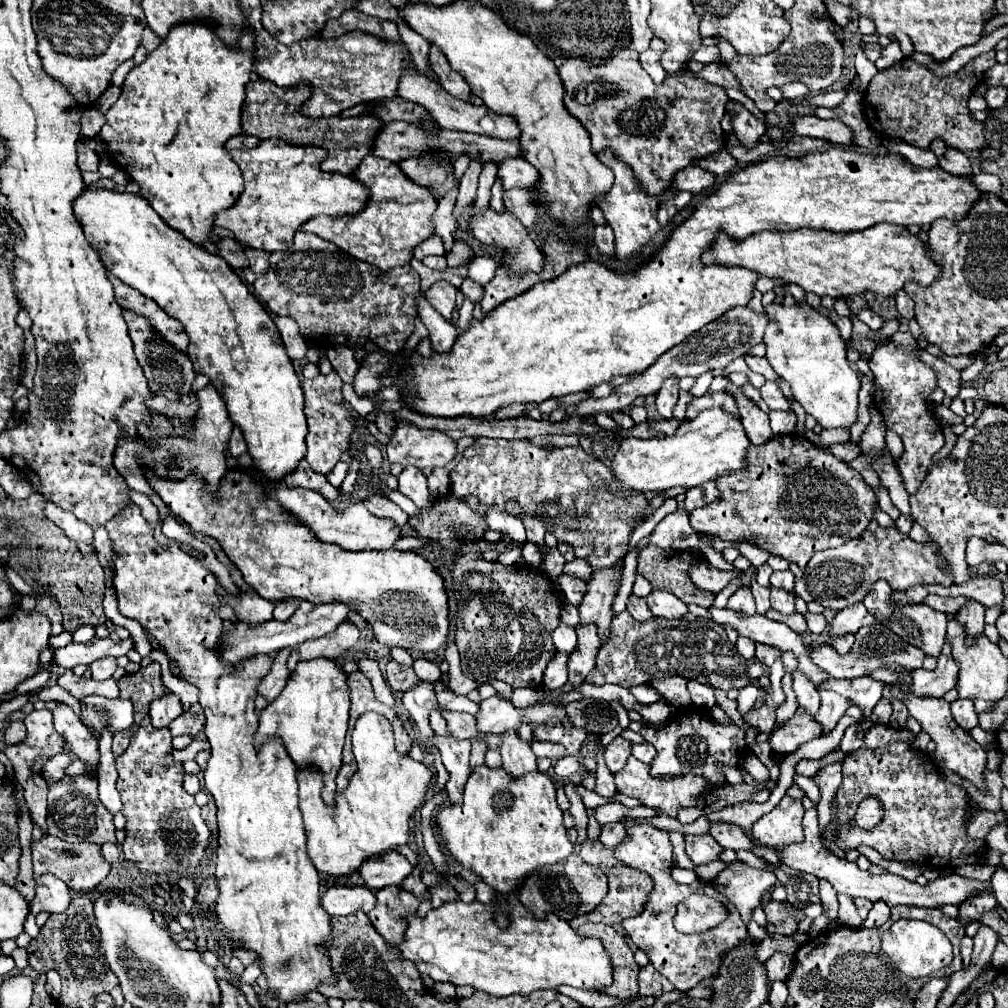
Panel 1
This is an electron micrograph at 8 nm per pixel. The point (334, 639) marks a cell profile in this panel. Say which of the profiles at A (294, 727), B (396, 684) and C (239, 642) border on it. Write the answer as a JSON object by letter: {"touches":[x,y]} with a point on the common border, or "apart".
{"A":{"touches":[312,659]},"B":"apart","C":{"touches":[319,637]}}

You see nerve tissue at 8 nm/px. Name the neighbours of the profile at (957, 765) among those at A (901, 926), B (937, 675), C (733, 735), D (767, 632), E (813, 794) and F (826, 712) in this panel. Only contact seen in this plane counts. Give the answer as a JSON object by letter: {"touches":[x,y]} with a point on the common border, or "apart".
{"A":"apart","B":{"touches":[925,698]},"C":"apart","D":"apart","E":"apart","F":"apart"}

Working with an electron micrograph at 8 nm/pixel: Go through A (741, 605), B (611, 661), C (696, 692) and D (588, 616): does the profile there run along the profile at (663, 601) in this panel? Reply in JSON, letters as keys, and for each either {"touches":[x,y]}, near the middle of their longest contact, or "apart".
{"A":"apart","B":{"touches":[671,619]},"C":"apart","D":"apart"}

